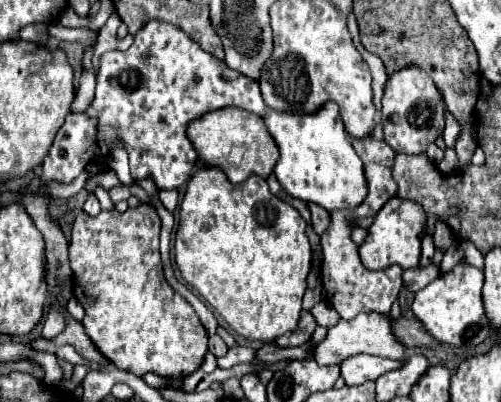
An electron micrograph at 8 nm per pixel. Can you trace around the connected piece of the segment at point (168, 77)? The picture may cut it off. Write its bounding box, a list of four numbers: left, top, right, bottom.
[39,21,267,189]

